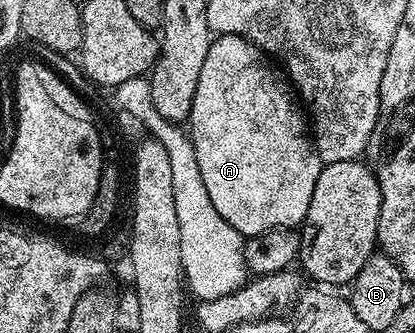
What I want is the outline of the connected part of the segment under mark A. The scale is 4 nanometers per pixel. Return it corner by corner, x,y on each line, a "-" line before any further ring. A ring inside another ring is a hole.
222,34
213,37
210,52
206,52
206,60
202,63
202,76
198,76
198,88
194,92
192,117
190,119
190,137
194,144
194,152
198,156
198,169
202,171
202,184
206,184
206,192
210,196
210,204
218,208
218,216
245,236
255,236
276,230
280,227
296,228
301,225
310,208
310,196
314,196
314,184
318,180
322,163
310,137
310,122
294,93
294,87
286,77
285,71
260,47
248,41
242,34

